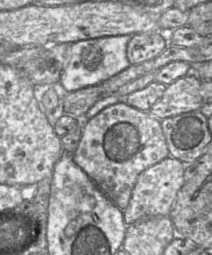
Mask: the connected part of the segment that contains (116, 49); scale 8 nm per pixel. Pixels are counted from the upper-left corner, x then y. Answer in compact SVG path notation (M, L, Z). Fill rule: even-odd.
M116 35L97 39L82 40L70 46L69 61L61 73L58 89L70 93L79 89L102 84L131 64L127 57L127 45L132 35Z

